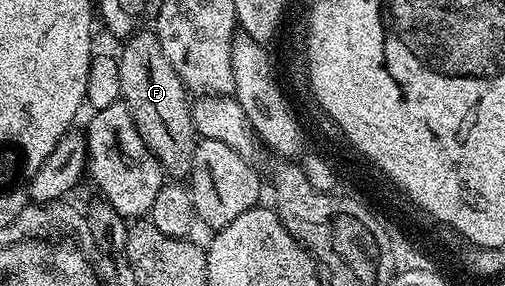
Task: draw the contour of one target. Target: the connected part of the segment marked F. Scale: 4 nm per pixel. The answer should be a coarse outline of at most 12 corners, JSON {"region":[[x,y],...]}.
{"region":[[155,30],[118,51],[120,98],[172,177],[198,136],[190,91]]}

